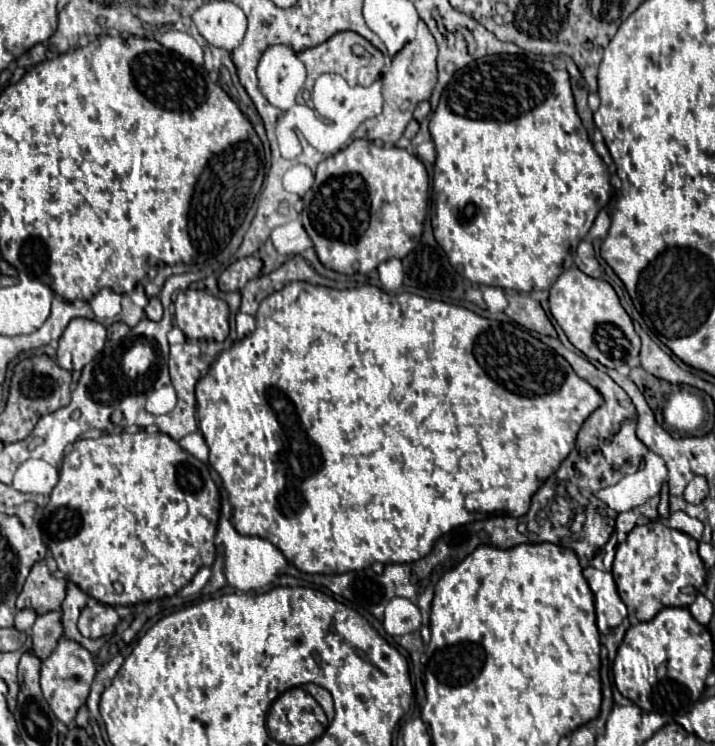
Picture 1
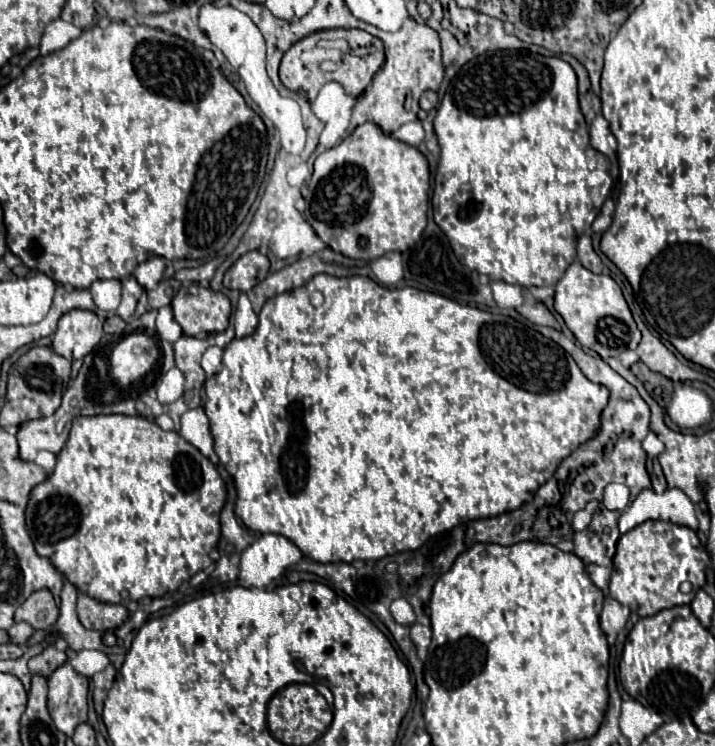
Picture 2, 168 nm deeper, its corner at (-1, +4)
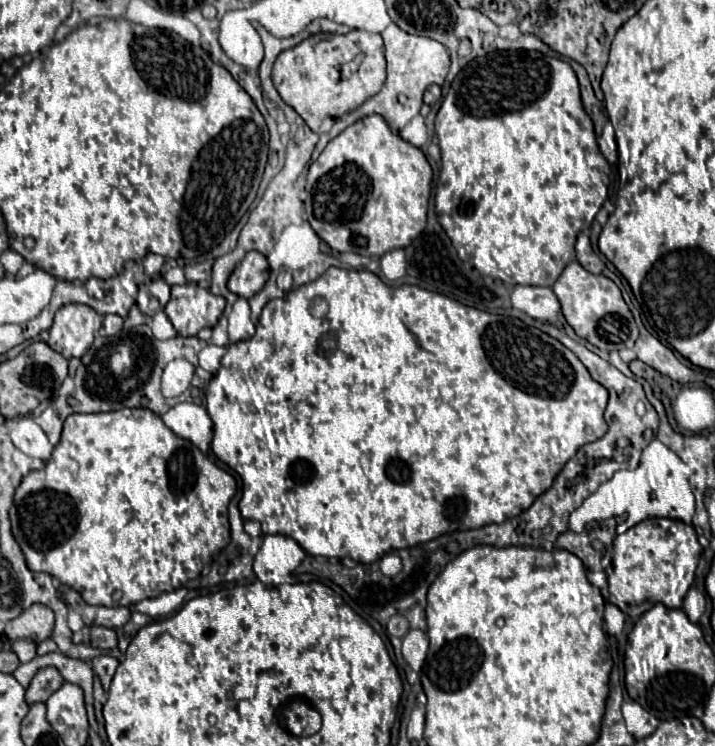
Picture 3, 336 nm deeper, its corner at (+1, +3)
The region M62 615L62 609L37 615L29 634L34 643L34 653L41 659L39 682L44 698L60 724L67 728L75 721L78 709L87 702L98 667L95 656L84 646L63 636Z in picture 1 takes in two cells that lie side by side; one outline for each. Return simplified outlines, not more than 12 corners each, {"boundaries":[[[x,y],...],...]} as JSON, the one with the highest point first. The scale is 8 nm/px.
{"boundaries":[[[62,609],[37,615],[29,632],[40,659],[63,635]],[[63,635],[39,682],[64,728],[87,702],[95,656]]]}

